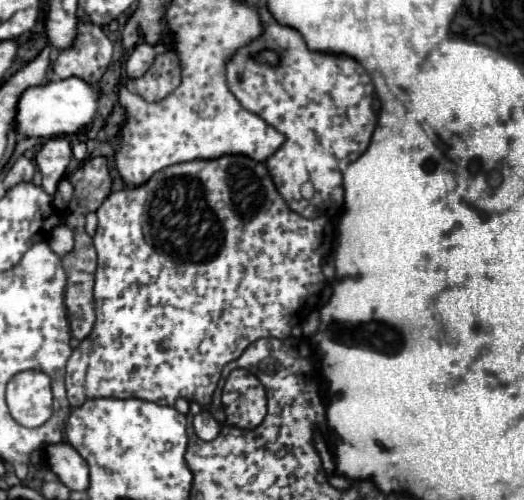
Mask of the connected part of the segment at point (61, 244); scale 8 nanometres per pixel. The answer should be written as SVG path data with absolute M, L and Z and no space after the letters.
M60 224L50 232L50 248L58 256L64 256L74 248L74 234L66 224Z

